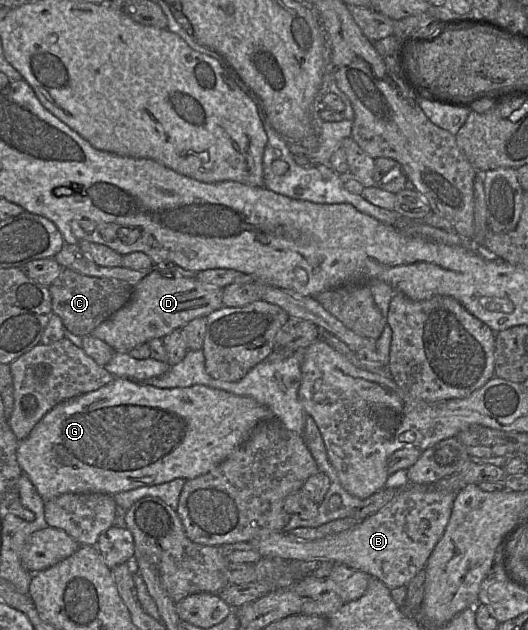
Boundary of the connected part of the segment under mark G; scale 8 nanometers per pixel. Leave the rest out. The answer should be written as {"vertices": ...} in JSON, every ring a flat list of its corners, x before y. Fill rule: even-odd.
{"vertices":[[115,377,110,383,97,390,65,400,52,408,32,429,29,436,18,442,16,458,22,473,28,477,44,501,51,500,65,493,102,493,113,496,119,492,163,484,176,478,182,478,187,481,206,474,241,446,259,422,271,417,273,417,272,413,267,407,248,396,235,395,205,385,157,388,128,378]]}

